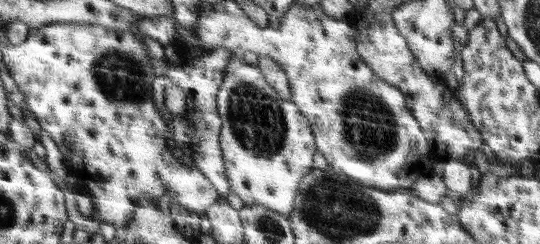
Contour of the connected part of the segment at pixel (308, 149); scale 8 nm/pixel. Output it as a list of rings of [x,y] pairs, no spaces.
[[[233,55],[227,63],[216,99],[218,116],[222,121],[220,150],[230,192],[236,193],[245,205],[263,205],[284,217],[290,217],[300,180],[313,169],[313,158],[317,153],[308,119],[302,116],[300,109],[290,99],[282,99],[276,93],[257,66],[246,63],[237,55]]]

